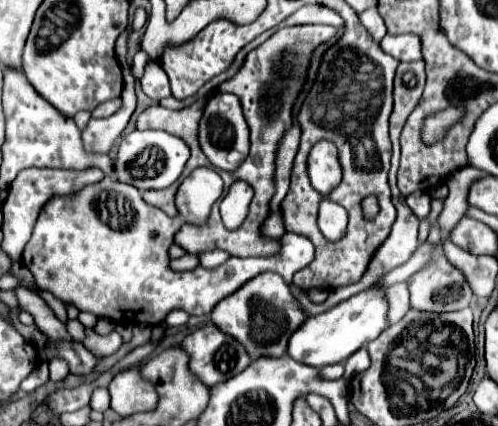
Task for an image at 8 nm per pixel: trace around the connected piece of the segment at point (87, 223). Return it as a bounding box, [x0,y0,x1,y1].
[21,176,313,326]

